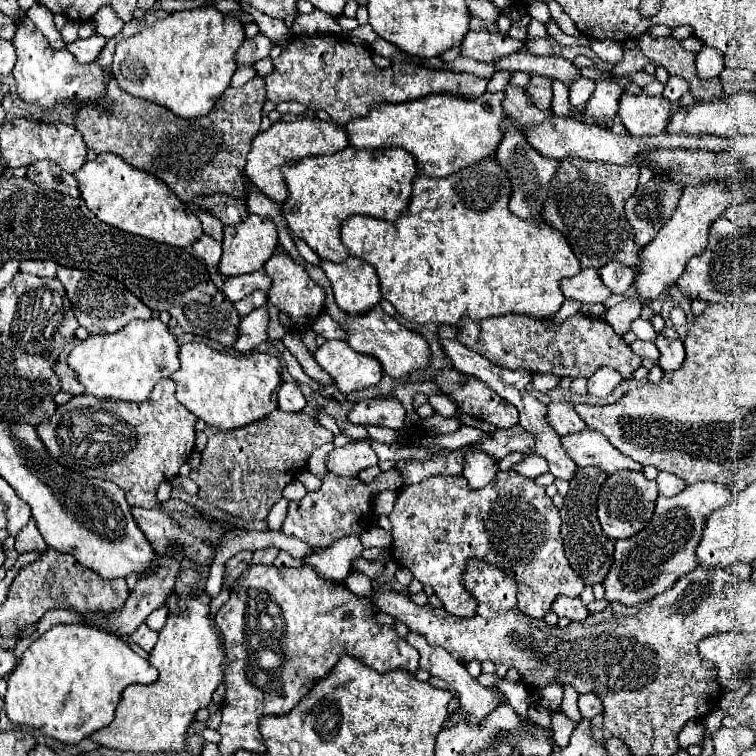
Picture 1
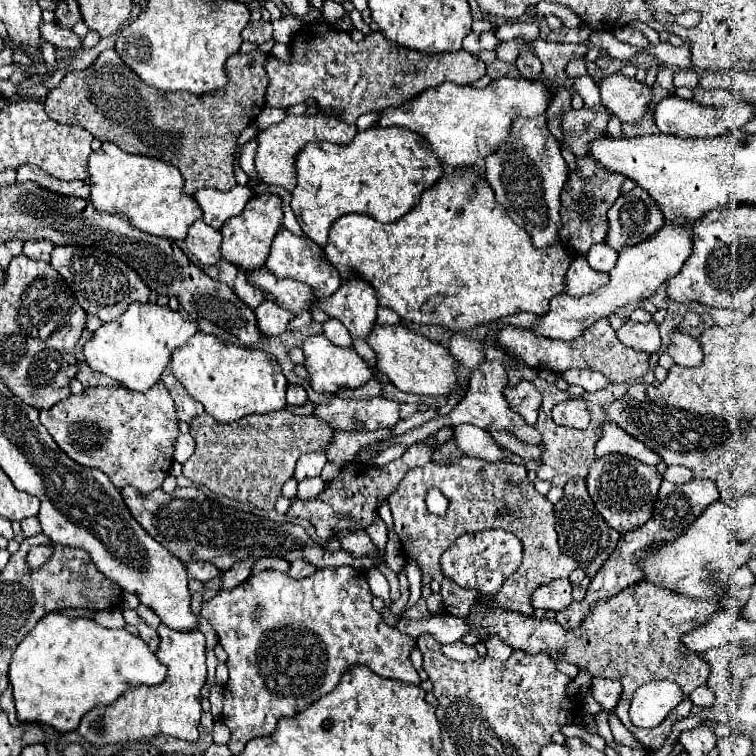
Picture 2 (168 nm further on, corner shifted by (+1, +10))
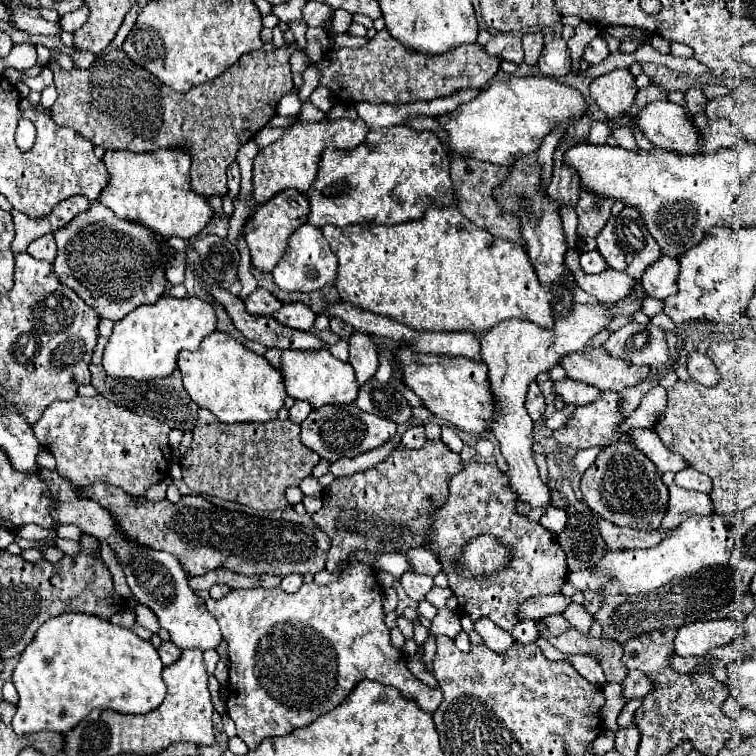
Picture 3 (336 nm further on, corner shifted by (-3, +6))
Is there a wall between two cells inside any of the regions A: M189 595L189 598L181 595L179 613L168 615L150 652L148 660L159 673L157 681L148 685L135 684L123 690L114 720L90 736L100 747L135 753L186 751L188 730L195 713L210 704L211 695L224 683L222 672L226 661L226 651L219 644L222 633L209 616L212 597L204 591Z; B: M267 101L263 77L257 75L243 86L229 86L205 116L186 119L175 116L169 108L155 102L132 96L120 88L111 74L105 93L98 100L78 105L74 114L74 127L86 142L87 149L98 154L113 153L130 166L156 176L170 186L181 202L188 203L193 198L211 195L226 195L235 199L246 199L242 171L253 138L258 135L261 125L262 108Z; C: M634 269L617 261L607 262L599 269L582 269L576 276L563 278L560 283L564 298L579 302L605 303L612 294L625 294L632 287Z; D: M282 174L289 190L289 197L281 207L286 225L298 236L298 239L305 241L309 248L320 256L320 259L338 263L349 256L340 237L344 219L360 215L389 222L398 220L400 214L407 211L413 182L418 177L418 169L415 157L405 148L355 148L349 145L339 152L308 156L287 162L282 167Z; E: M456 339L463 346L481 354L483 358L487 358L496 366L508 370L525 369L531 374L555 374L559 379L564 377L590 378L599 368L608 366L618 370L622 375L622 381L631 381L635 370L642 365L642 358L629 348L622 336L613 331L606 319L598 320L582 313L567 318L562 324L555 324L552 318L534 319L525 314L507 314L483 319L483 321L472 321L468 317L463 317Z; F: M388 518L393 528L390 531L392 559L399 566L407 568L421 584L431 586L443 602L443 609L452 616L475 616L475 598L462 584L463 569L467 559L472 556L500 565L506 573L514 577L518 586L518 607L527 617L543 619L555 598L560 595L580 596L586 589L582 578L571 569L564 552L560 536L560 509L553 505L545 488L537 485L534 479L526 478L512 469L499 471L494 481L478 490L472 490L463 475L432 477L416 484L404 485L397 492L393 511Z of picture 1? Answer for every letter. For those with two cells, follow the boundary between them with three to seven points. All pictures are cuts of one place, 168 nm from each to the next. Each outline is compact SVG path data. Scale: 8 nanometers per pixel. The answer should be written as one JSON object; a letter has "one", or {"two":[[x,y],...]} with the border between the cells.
{"A":"one","B":"one","C":{"two":[[598,269],[598,276],[612,292]]},"D":"one","E":"one","F":"one"}

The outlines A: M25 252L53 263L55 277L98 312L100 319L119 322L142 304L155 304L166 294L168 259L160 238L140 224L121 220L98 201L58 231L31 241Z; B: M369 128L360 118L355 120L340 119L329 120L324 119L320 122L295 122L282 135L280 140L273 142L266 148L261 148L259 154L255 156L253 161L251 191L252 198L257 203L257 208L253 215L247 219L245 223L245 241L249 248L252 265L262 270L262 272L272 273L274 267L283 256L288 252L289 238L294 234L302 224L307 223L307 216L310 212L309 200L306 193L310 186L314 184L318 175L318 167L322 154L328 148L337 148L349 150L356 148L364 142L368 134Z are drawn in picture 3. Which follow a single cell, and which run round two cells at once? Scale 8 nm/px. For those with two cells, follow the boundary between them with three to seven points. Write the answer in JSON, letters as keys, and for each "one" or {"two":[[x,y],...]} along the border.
{"A":{"two":[[53,233],[56,245],[53,262]]},"B":{"two":[[304,192],[294,187],[287,187],[270,199],[257,205]]}}

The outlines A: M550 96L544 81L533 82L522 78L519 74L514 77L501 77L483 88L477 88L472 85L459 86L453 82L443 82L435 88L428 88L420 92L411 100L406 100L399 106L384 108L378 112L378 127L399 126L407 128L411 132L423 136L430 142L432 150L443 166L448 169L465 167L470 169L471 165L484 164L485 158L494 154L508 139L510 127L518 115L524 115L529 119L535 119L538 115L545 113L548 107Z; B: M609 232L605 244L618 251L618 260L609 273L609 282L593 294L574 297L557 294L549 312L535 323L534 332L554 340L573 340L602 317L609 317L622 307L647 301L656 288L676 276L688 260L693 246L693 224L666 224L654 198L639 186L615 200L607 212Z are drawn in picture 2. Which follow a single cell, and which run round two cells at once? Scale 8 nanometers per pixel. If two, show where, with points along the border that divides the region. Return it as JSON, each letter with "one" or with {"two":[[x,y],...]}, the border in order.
{"A":"one","B":{"two":[[664,222],[654,233],[645,239],[638,243],[624,246],[619,251]]}}

